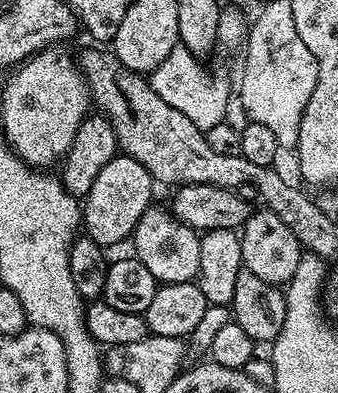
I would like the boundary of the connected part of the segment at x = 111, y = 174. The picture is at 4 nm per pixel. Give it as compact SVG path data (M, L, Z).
M124 155L113 157L111 163L99 171L95 183L91 183L91 191L83 198L84 232L102 247L128 242L139 219L143 219L145 212L154 204L153 188L155 182L143 163Z

